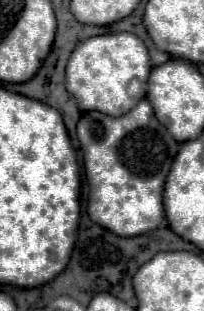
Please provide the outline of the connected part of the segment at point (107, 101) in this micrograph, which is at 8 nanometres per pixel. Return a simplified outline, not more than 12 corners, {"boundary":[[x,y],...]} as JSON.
{"boundary":[[131,33],[81,41],[65,87],[81,111],[129,113],[151,61]]}

